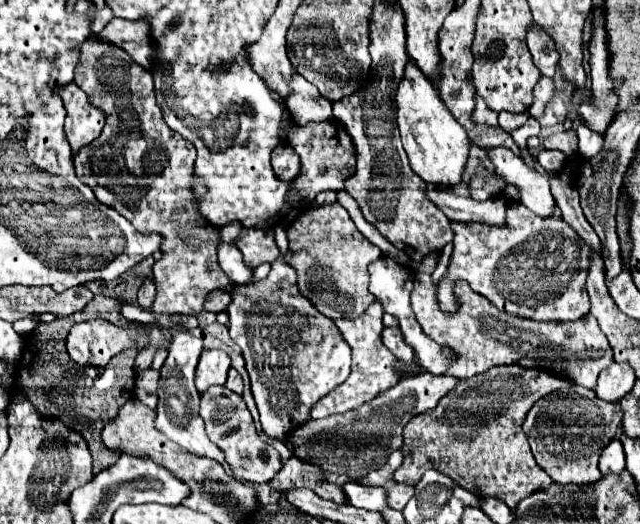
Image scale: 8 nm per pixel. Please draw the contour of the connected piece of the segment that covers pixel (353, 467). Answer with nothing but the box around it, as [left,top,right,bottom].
[286,371,458,477]

